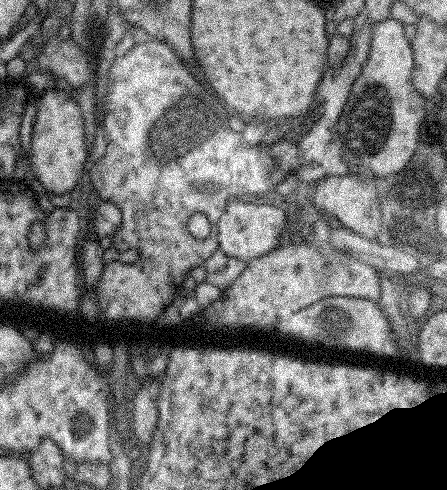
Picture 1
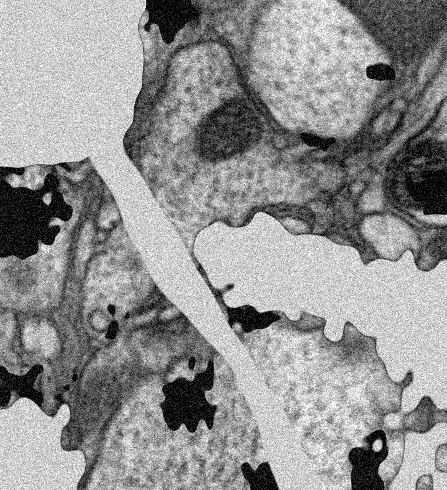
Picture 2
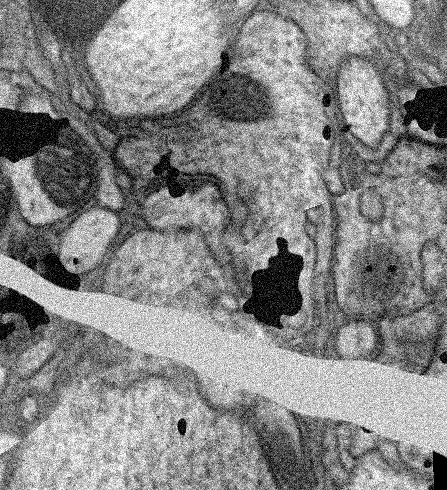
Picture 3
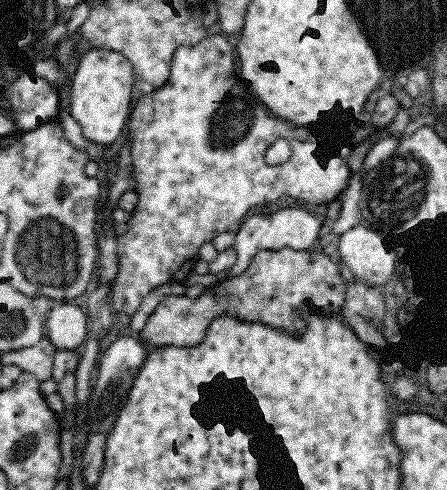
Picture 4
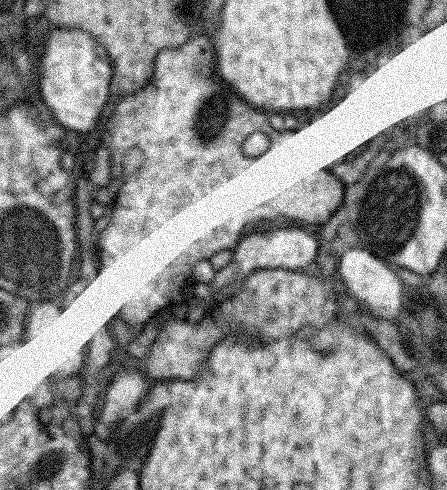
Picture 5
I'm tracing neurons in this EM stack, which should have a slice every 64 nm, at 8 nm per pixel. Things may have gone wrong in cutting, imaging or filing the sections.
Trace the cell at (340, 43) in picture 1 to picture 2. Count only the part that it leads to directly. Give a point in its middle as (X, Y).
(387, 121)

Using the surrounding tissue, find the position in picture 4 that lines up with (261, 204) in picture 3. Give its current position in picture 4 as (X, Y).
(203, 235)

